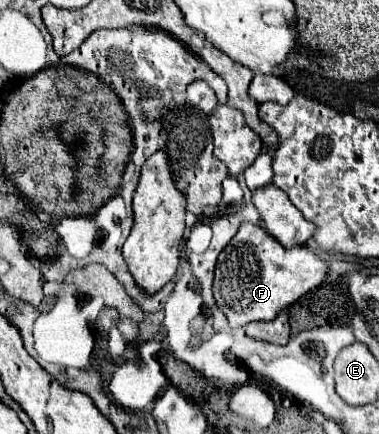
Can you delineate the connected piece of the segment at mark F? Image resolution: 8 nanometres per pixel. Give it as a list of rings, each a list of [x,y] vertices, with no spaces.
[[[245,222],[231,244],[227,244],[227,248],[219,254],[213,294],[217,308],[227,316],[231,328],[239,328],[255,320],[269,322],[311,288],[317,288],[327,276],[327,270],[327,262],[307,246],[287,250],[275,238],[267,236],[261,226]]]

